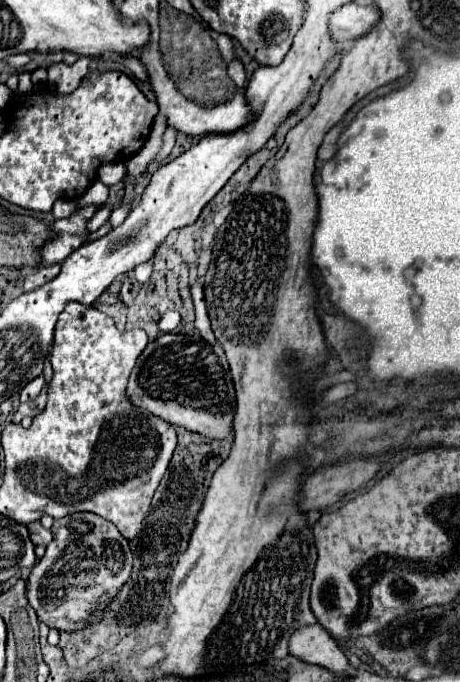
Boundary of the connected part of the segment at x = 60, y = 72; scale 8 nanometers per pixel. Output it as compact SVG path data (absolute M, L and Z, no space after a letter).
M80 56L72 66L58 62L48 68L48 84L60 94L70 94L74 88L78 88L80 80L88 74L88 66L94 58Z

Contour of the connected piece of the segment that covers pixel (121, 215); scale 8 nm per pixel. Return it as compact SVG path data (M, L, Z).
M120 204L120 208L112 210L112 214L110 214L110 220L108 220L110 228L112 228L112 230L114 230L114 228L118 228L118 224L122 224L122 222L124 222L124 218L128 216L128 212L130 212L130 208L128 208L126 204Z

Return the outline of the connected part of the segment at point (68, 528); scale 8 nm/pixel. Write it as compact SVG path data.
M74 512L54 520L52 534L54 540L28 578L28 602L44 624L72 632L86 626L88 618L114 598L130 576L134 556L118 528L92 512Z

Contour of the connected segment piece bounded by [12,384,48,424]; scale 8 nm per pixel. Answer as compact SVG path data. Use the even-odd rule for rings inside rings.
M44 384L42 396L38 396L38 398L32 400L32 402L26 402L26 404L20 404L20 406L18 406L18 410L12 414L12 422L20 424L20 420L22 420L24 416L34 416L34 414L40 410L40 406L44 408L44 406L46 406L46 392L48 392L48 384Z

